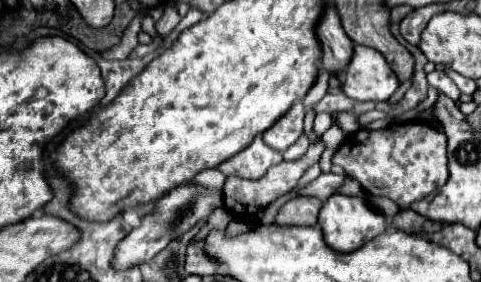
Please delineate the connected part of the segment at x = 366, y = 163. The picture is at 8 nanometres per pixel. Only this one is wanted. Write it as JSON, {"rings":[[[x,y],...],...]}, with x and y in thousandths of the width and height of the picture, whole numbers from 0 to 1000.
{"rings":[[[848,433],[798,461],[744,461],[703,525],[690,582],[711,589],[773,695],[802,695],[844,745],[857,716],[886,702],[927,652],[927,482],[881,433]]]}

